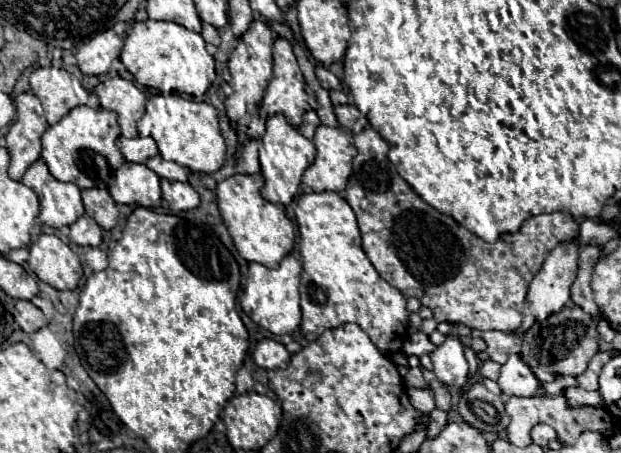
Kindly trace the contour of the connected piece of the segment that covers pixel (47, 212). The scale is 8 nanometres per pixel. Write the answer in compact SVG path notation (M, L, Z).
M37 160L33 166L29 166L21 182L39 196L39 220L43 224L51 228L63 228L71 226L77 218L85 214L81 190L77 188L77 184L59 182L57 178L53 178L43 160Z

